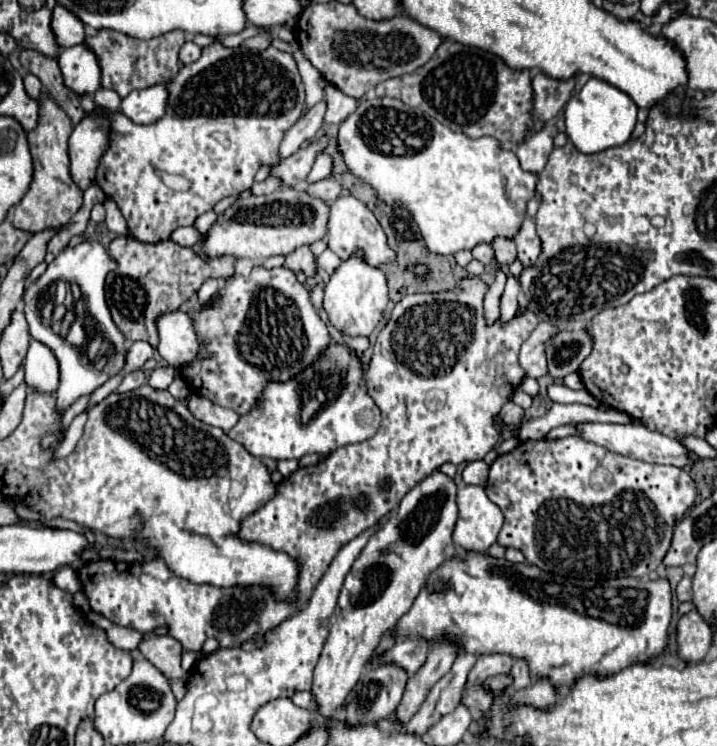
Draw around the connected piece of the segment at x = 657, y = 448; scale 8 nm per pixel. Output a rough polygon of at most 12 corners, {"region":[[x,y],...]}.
{"region":[[575,423],[581,439],[663,465],[691,465],[675,439],[635,423]]}

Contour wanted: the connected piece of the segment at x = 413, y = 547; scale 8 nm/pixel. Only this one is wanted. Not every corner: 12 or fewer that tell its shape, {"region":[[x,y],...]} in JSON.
{"region":[[433,471],[349,569],[313,671],[339,717],[381,637],[457,555],[453,479]]}

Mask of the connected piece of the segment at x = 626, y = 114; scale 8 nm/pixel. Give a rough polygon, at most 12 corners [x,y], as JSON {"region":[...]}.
{"region":[[591,77],[565,105],[565,133],[581,153],[619,147],[639,107]]}

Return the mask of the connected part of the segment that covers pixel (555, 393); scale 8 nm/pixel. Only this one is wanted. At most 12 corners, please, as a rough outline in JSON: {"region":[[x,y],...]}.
{"region":[[563,383],[547,385],[555,403],[583,403],[599,407],[587,389],[573,391]]}

